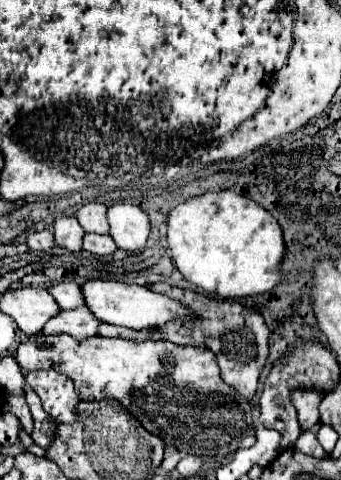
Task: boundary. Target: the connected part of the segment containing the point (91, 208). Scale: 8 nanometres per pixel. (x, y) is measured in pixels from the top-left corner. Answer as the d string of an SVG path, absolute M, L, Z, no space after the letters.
M98 201L86 203L86 205L78 207L78 211L74 215L86 233L108 233L106 205L104 203L98 203Z

